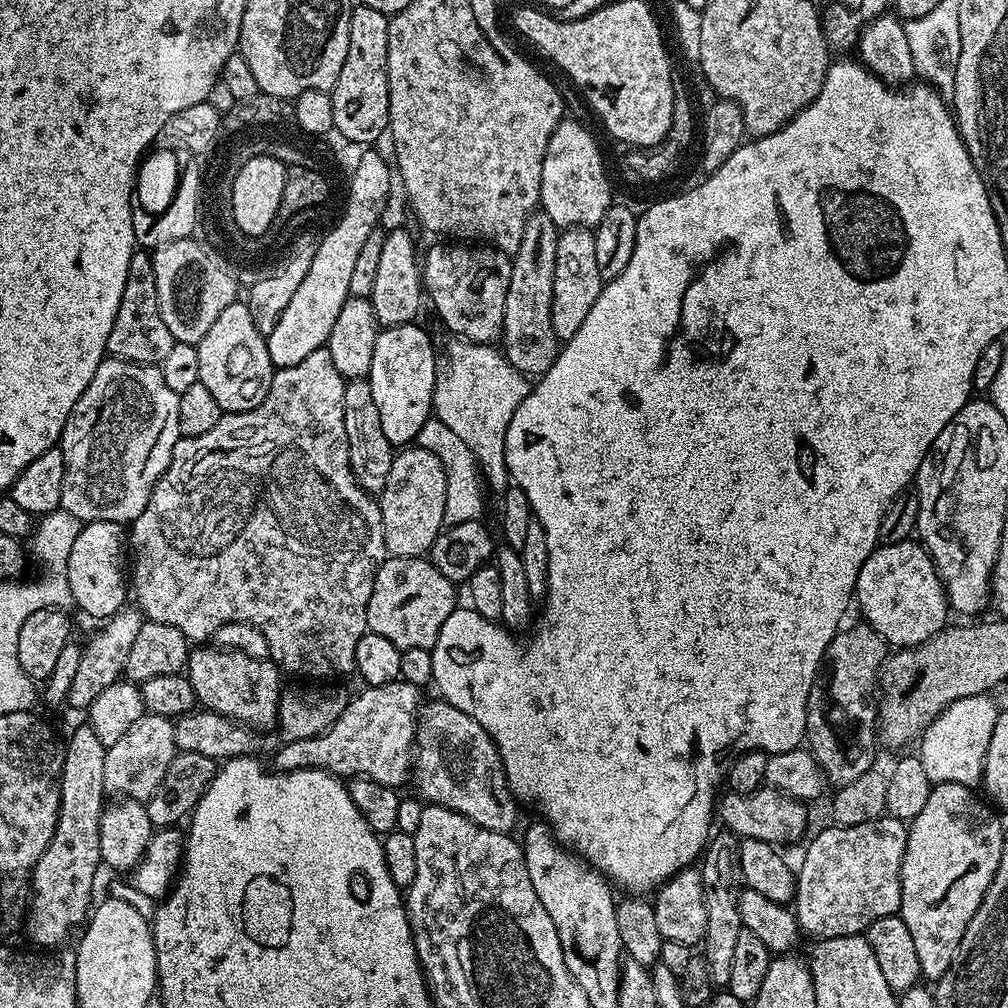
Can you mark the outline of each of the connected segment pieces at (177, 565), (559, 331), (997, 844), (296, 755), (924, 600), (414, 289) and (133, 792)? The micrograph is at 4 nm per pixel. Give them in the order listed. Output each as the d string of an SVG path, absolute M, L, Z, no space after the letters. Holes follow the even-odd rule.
M328 347L314 350L307 358L302 358L298 366L286 366L276 368L272 374L270 390L262 402L254 410L245 412L229 412L221 415L218 426L214 430L206 430L206 434L186 436L181 438L172 451L172 461L160 479L156 481L154 490L150 494L150 502L146 502L146 510L138 514L138 518L130 524L130 588L136 591L135 603L147 619L154 622L166 622L166 626L175 626L182 630L184 637L189 642L204 642L218 630L218 626L226 626L226 622L246 622L262 634L266 634L268 654L285 673L293 672L296 676L344 676L351 673L356 666L356 647L361 636L368 631L368 619L366 610L370 602L370 594L374 590L374 578L380 569L381 562L388 556L388 547L384 537L382 526L382 514L379 503L369 493L360 487L360 483L354 478L350 466L350 450L346 442L346 414L342 410L342 398L344 397L345 379L338 374L334 362L330 359ZM216 448L216 492L212 492L206 484L206 488L184 488L182 482L186 480L184 474L190 472L208 472L206 466L210 466L210 458L200 460L196 466L196 456L202 450ZM184 494L204 494L200 498L188 498ZM190 518L198 518L200 522L200 536L196 532L190 532ZM216 532L228 532L228 538Z
M566 228L558 238L558 258L554 266L554 298L552 321L556 339L566 342L578 334L578 326L586 322L590 306L602 294L602 281L598 274L598 261L594 255L594 235L587 228Z
M938 784L931 789L926 806L908 824L906 850L900 867L900 910L898 915L914 938L918 966L925 981L935 982L950 970L958 946L970 926L970 918L982 906L982 898L998 870L1002 846L1006 843L1000 820L976 797L977 793L961 784Z
M398 679L392 684L383 684L382 686L368 686L363 689L365 692L360 692L351 697L348 701L348 705L342 710L341 716L329 729L326 729L324 733L318 734L316 737L302 738L301 741L290 741L288 743L281 743L281 748L276 752L276 764L274 764L275 771L278 772L293 772L294 770L302 770L303 768L317 768L323 772L331 772L334 776L341 778L351 778L354 776L365 776L370 778L374 782L382 782L382 786L390 786L391 788L400 790L403 789L403 784L406 785L410 780L410 773L412 771L412 765L414 763L414 745L416 743L416 721L420 715L420 709L422 707L421 689L414 687L412 684L405 684L403 680Z
M915 539L880 544L855 577L854 600L857 605L860 603L863 623L870 625L893 649L912 648L926 642L949 623L948 593L936 572L936 563Z
M404 228L384 232L382 258L378 262L378 274L374 278L374 290L370 299L374 306L377 325L386 328L413 323L417 319L420 307L426 304L422 264L418 259L418 252L416 256L416 244Z
M145 715L114 746L107 748L105 793L116 798L127 798L147 802L158 790L170 762L178 751L174 742L174 723L167 716Z

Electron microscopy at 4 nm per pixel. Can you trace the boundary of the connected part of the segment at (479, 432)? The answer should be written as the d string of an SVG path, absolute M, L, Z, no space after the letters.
M456 338L451 341L453 344L442 352L442 367L436 377L436 389L432 395L432 410L435 419L446 422L466 446L476 456L476 462L480 466L483 479L487 487L492 488L497 494L503 494L510 487L510 477L508 475L508 427L510 418L516 416L519 408L523 408L525 400L530 396L529 377L523 376L510 361L505 360L503 355L496 354L489 360L484 360L480 364L481 345L472 343L471 340Z

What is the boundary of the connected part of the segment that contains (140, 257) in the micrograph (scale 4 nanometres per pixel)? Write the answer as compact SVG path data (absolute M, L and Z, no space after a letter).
M137 250L130 258L130 270L126 274L126 286L122 286L122 302L118 306L118 314L114 318L114 326L110 326L107 355L117 360L129 360L135 364L159 366L166 358L166 354L170 354L170 346L173 343L170 330L166 330L166 322L162 322L160 303L158 302L158 282L154 282L152 257L147 251Z

